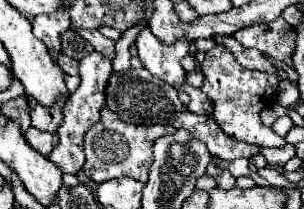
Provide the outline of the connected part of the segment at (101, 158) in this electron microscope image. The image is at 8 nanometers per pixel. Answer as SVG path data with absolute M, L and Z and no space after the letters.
M103 108L101 120L95 122L87 134L85 134L85 156L87 162L83 166L83 172L97 184L113 180L113 178L137 178L141 182L147 180L149 166L153 160L153 140L161 138L165 134L173 134L175 128L171 126L133 126L123 124L115 112Z

